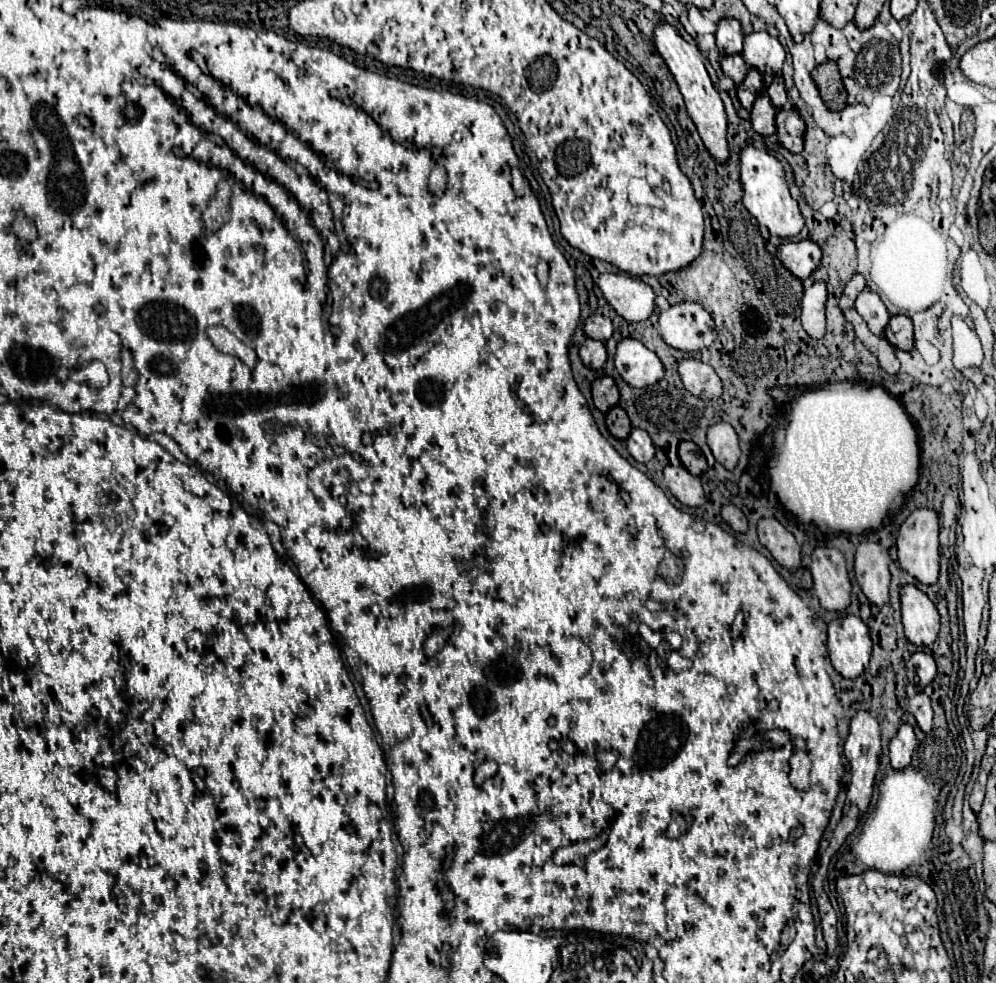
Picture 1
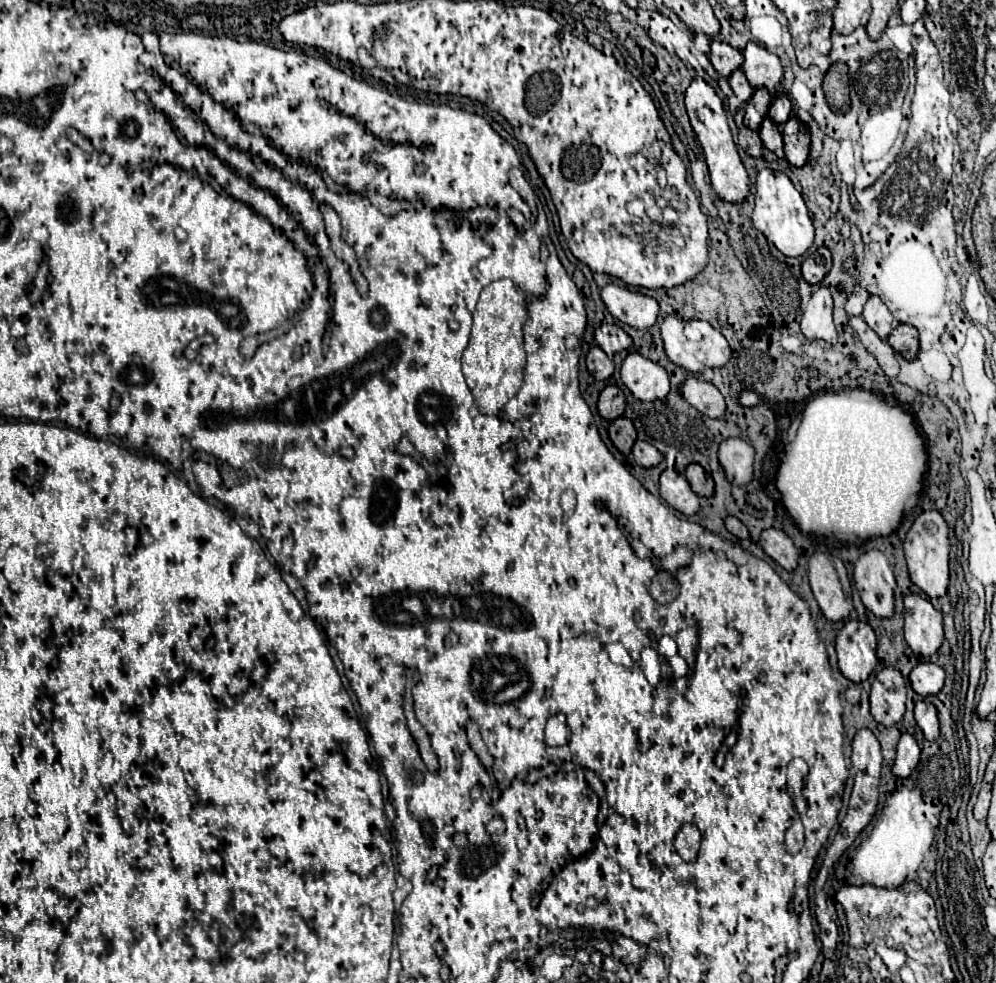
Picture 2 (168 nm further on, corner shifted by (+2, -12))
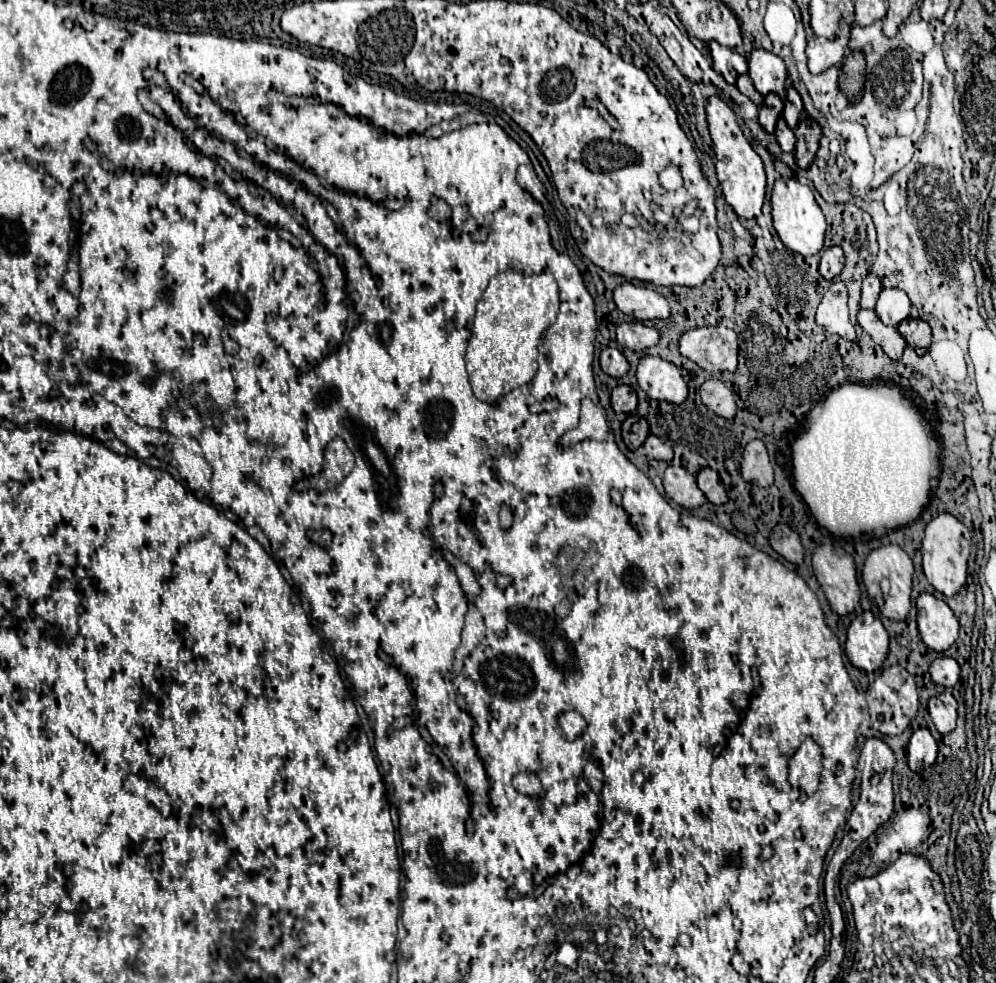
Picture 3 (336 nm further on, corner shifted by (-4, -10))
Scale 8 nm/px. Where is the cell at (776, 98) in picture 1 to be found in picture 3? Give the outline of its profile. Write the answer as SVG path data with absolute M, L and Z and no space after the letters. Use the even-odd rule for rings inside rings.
M792 86L788 87L786 98L784 100L783 118L788 122L788 126L792 130L796 130L802 110L803 102L801 96Z

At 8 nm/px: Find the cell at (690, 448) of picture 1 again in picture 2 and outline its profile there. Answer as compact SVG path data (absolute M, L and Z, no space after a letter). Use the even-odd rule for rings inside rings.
M690 464L688 468L686 468L686 478L688 478L688 482L690 482L690 486L694 488L694 492L698 494L698 496L712 496L712 492L714 492L714 482L712 482L712 478L706 474L706 470L700 466L700 464Z

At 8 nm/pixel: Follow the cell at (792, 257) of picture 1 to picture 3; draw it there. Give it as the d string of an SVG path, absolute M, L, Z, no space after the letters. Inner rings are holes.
M840 246L826 248L822 252L822 260L820 260L820 274L826 280L832 280L842 272L842 268L844 268L844 250Z

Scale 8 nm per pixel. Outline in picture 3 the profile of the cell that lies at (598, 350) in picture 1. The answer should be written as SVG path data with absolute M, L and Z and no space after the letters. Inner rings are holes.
M604 348L600 354L600 364L602 364L602 370L614 378L622 378L630 368L620 348Z

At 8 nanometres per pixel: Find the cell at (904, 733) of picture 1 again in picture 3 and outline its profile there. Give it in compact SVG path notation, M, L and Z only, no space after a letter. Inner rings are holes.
M918 728L908 746L908 766L912 772L922 772L924 768L932 766L938 756L938 744L928 728Z

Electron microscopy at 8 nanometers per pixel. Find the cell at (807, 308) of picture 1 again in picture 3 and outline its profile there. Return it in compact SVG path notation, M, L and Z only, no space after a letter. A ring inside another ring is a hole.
M834 278L830 290L824 294L816 312L816 322L830 334L838 334L846 340L856 338L854 326L848 316L848 292L840 278Z

